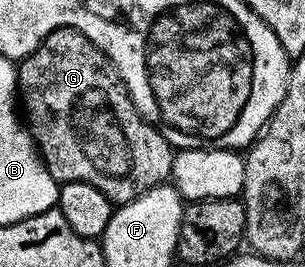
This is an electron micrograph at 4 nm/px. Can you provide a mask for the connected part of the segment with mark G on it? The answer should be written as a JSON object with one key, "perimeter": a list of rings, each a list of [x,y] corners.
{"perimeter":[[[61,27],[41,40],[37,50],[32,55],[26,55],[24,59],[20,60],[17,82],[19,84],[20,102],[21,99],[25,102],[25,111],[29,114],[29,123],[27,119],[28,130],[32,134],[34,144],[41,158],[45,160],[45,165],[49,168],[52,175],[61,181],[77,180],[85,182],[87,185],[93,185],[95,189],[101,190],[113,205],[120,205],[130,203],[133,199],[138,199],[150,187],[162,186],[172,176],[175,148],[160,130],[156,131],[147,120],[141,119],[136,105],[129,100],[129,91],[125,88],[125,83],[121,80],[120,73],[113,68],[113,62],[114,60],[106,55],[101,48],[95,46],[84,33],[74,31],[71,27]]]}

